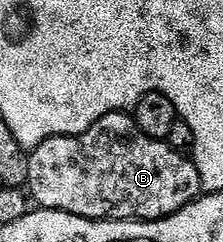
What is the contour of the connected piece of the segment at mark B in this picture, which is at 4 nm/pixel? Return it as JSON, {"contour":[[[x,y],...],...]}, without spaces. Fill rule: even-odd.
{"contour":[[[112,111],[106,117],[94,121],[94,125],[90,125],[90,129],[86,129],[86,133],[81,135],[55,135],[46,141],[42,141],[38,146],[31,148],[28,164],[30,165],[30,173],[28,174],[26,191],[30,196],[31,202],[37,208],[45,211],[61,211],[62,213],[70,213],[74,217],[82,217],[83,219],[135,219],[137,221],[164,219],[167,215],[178,213],[187,203],[194,202],[202,194],[198,169],[191,158],[185,152],[173,149],[163,139],[146,137],[146,133],[142,133],[142,129],[138,129],[135,118],[131,114],[122,111]]]}

